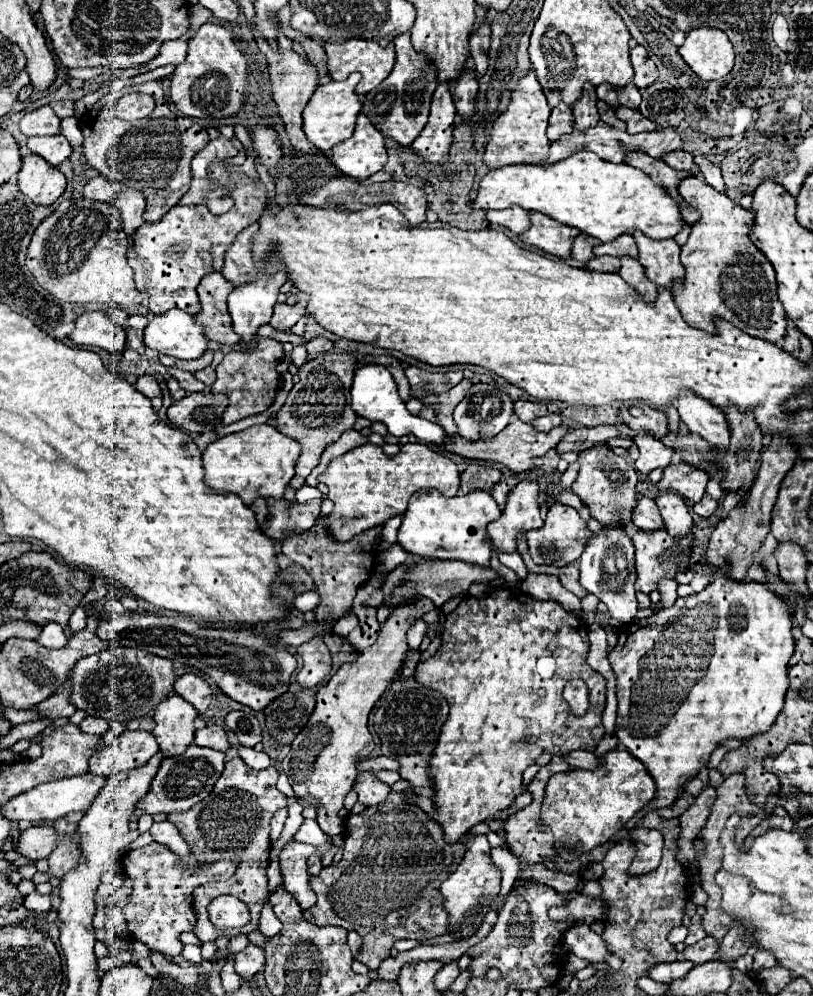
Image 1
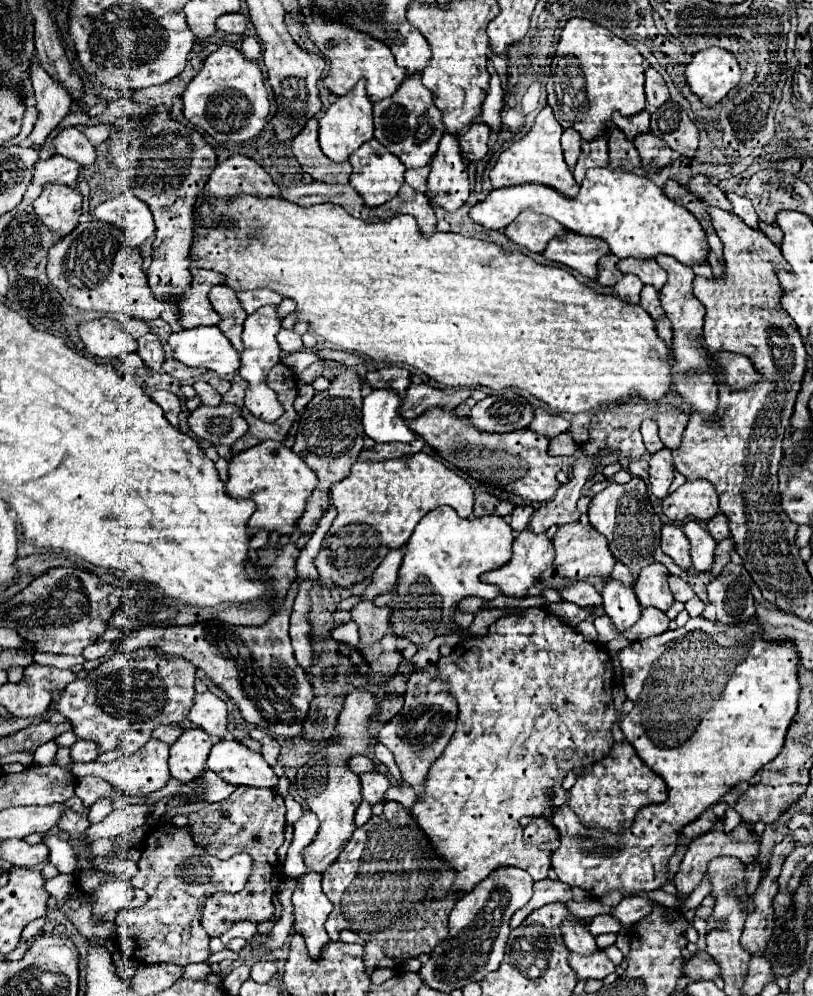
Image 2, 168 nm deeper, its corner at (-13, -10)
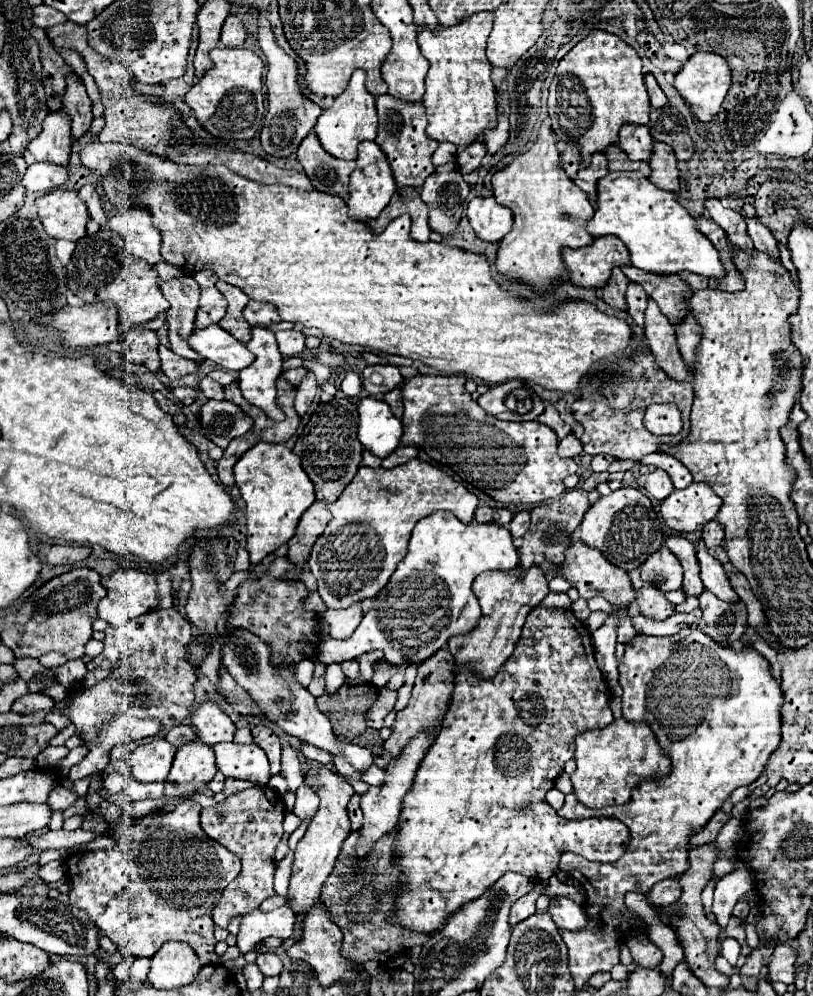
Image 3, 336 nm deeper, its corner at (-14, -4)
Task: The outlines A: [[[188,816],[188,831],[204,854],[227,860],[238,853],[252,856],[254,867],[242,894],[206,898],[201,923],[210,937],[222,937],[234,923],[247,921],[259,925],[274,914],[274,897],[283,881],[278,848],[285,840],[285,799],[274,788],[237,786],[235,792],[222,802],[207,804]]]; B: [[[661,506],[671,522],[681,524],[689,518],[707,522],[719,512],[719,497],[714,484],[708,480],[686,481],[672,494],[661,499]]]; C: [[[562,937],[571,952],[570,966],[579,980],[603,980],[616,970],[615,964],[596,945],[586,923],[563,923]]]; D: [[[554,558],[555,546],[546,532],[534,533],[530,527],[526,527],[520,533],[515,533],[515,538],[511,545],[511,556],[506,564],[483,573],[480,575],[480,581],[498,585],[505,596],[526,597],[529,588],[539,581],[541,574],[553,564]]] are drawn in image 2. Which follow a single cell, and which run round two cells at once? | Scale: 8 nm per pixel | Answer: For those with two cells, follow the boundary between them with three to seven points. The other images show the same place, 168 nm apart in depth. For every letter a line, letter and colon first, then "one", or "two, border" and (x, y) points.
A: one
B: one
C: two, border (598, 948), (593, 954), (589, 955), (571, 953)
D: one

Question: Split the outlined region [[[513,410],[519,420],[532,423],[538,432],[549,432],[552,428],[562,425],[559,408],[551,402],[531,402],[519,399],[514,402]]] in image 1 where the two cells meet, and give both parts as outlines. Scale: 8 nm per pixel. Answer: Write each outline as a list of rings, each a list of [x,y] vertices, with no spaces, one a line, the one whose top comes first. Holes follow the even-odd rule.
[[[519,399],[514,402],[513,410],[519,420],[526,423],[533,423],[533,420],[541,416],[548,416],[552,413],[560,413],[558,406],[552,404],[551,402],[531,402],[523,399]]]
[[[552,413],[548,416],[541,416],[533,420],[532,426],[536,428],[538,432],[549,432],[552,428],[562,425],[561,421],[560,413]]]

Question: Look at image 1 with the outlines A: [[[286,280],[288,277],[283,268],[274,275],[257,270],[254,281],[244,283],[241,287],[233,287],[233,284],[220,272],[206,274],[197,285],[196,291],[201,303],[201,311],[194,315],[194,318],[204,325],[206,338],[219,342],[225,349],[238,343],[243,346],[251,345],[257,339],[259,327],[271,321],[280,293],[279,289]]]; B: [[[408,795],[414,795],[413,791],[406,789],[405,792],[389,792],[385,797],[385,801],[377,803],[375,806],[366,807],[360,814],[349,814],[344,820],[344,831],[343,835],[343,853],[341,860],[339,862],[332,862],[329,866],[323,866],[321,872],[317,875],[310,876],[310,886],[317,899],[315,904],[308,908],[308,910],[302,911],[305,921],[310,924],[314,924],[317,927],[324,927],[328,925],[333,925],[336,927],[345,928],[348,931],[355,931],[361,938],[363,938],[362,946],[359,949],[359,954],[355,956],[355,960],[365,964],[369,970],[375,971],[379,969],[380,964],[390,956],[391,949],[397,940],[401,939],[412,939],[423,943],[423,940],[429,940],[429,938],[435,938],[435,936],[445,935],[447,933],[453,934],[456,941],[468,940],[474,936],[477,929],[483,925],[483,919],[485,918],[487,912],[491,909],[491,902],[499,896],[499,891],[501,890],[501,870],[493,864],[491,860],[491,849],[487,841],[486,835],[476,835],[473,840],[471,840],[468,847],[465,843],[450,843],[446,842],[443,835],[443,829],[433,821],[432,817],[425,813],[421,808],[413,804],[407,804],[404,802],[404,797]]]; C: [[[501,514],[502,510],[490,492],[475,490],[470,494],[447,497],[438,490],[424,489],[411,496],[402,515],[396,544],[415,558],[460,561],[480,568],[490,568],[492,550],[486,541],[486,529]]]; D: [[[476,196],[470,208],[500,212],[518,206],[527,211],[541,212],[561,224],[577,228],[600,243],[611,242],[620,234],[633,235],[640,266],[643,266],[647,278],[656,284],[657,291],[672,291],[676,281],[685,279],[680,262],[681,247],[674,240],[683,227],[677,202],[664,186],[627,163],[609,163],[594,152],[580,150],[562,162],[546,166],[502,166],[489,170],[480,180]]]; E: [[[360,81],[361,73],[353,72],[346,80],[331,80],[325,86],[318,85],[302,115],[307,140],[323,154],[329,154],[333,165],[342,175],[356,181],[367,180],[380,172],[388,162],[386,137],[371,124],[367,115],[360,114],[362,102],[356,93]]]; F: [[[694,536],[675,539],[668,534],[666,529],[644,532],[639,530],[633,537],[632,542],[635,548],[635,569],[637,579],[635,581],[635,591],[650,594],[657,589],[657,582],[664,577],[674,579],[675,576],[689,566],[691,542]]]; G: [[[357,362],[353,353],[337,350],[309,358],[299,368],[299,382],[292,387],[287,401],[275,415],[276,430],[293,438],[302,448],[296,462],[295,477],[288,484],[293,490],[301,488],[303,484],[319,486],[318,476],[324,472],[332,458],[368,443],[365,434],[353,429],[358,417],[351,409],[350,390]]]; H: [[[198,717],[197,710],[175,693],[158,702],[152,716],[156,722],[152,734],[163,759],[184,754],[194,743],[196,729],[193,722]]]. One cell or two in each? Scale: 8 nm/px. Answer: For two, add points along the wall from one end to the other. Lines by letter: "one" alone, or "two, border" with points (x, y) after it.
A: two, border (234, 287), (228, 294), (226, 305), (231, 318), (232, 329), (239, 337), (240, 342)
B: two, border (466, 846), (456, 869), (439, 886), (447, 915), (448, 932)
C: one
D: two, border (631, 234), (637, 230), (653, 239), (673, 239)
E: two, border (359, 112), (350, 136), (337, 143), (329, 153)
F: one
G: two, border (352, 429), (346, 430), (322, 452), (318, 463), (306, 476), (305, 483)
H: one

